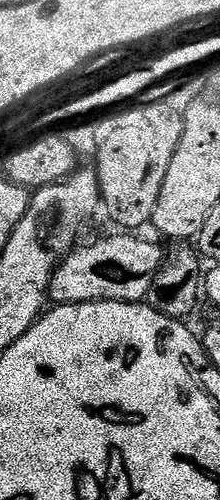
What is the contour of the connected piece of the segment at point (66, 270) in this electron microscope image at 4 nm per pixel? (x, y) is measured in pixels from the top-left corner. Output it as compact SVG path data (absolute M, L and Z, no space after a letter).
M120 234L124 236L112 236L109 240L100 240L89 248L81 247L73 251L71 256L64 257L57 269L52 274L50 285L50 300L57 304L85 304L86 302L98 302L99 300L113 300L123 304L138 304L149 299L156 283L156 273L160 271L166 260L166 252L156 244L148 240L139 240L136 234Z

